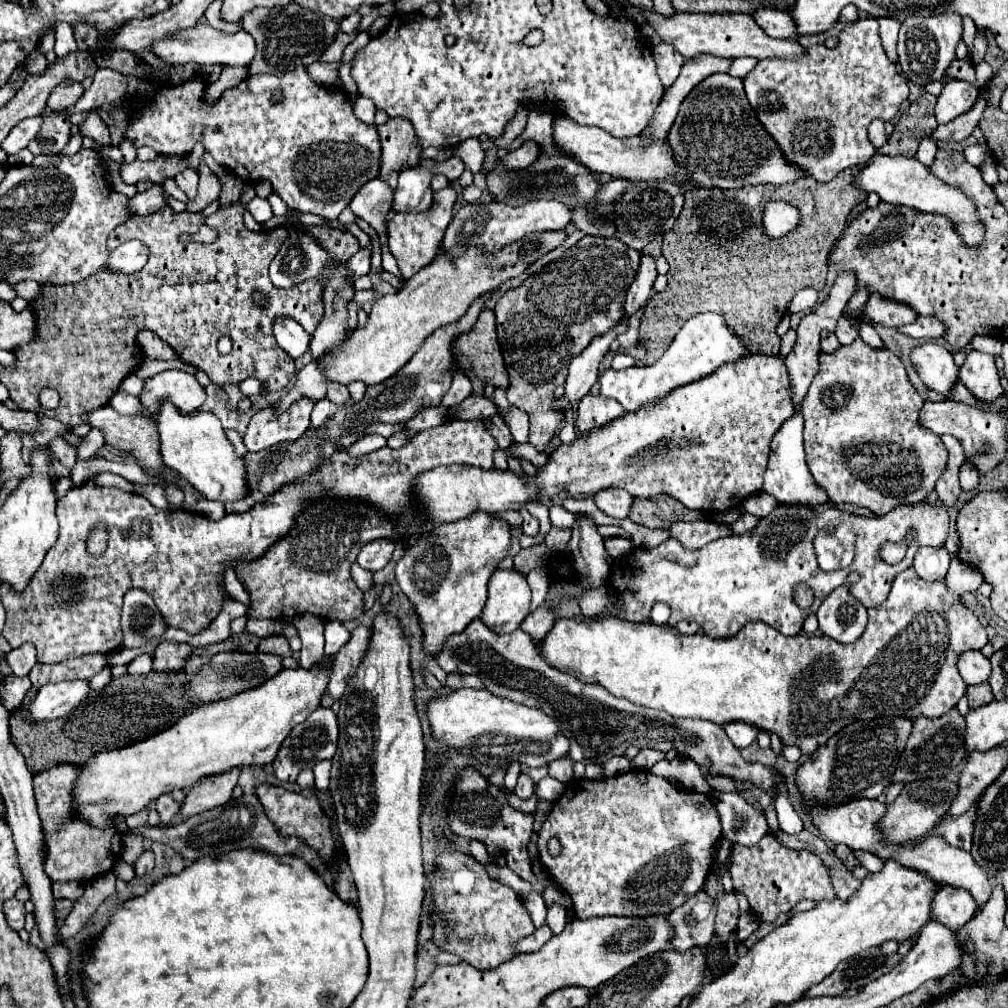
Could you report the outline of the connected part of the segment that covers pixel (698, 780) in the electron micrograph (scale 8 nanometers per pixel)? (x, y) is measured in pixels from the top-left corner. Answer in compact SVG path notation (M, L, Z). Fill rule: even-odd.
M677 756L673 760L665 760L665 762L657 762L651 768L651 774L655 776L663 776L663 778L677 778L679 782L685 784L685 788L695 790L695 792L703 792L709 794L711 788L705 782L705 778L699 772L699 766L691 760L691 758L683 758Z

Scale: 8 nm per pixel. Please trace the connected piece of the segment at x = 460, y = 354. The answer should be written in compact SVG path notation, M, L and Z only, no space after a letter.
M485 308L479 314L477 322L473 324L473 328L455 338L455 342L453 342L453 360L455 360L455 364L459 364L463 374L471 380L473 394L481 392L479 388L483 388L487 384L499 386L499 388L507 388L507 370L505 370L505 364L503 364L503 358L501 358L501 348L499 348L499 342L497 342L493 310Z

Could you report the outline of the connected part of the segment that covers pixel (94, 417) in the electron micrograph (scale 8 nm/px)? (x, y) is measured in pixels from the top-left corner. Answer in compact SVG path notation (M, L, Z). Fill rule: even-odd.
M109 404L95 410L91 414L91 418L87 420L93 428L99 428L103 430L105 434L105 442L121 452L127 452L131 454L137 464L149 472L149 476L155 476L159 478L159 486L177 486L179 488L179 474L171 468L167 468L163 464L163 458L161 458L161 452L159 452L159 434L157 434L157 428L155 428L155 420L153 418L145 418L145 416L121 416L117 414Z

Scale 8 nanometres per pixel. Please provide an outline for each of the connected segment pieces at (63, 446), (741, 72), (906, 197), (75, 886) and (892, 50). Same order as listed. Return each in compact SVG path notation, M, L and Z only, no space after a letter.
M53 438L51 442L49 442L49 448L51 448L51 452L55 454L55 458L67 468L67 470L73 470L73 466L75 466L75 462L77 462L77 450L71 446L71 444L67 444L63 438Z
M735 58L733 64L731 64L731 70L729 74L731 76L739 76L739 78L745 78L755 66L757 66L757 58Z
M877 150L865 162L865 166L857 170L857 174L853 176L853 186L867 190L867 192L877 192L881 196L881 200L885 200L885 202L905 204L905 206L911 206L921 212L935 212L935 214L949 216L955 222L957 232L963 236L965 244L969 244L969 246L979 246L983 240L983 226L981 226L979 218L975 216L973 202L969 198L965 198L963 192L959 192L957 188L951 188L951 186L943 184L939 178L931 176L931 172L927 172L927 168L915 158L905 158L905 156L891 158Z
M79 880L53 882L53 896L75 902L75 900L79 900L79 896L83 896L83 882L79 882Z
M877 18L879 22L879 34L881 34L881 42L883 42L883 48L887 52L887 56L897 62L897 32L899 32L899 26L901 22L899 20L891 20L891 18Z

